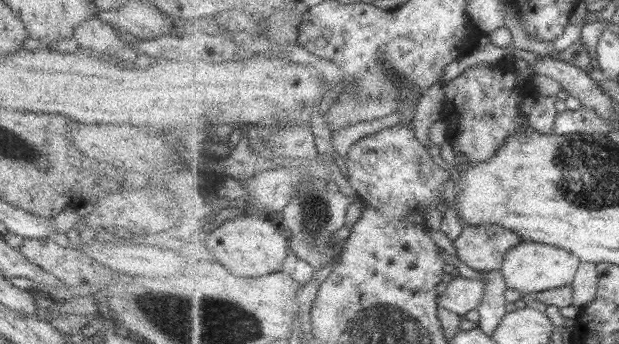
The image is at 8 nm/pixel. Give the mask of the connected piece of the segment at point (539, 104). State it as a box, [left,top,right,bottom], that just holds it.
[521,91,562,134]

